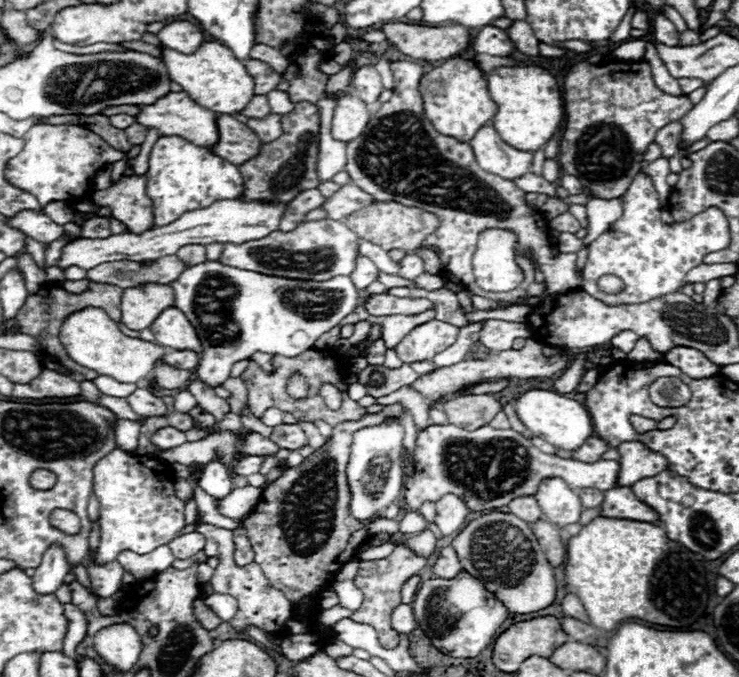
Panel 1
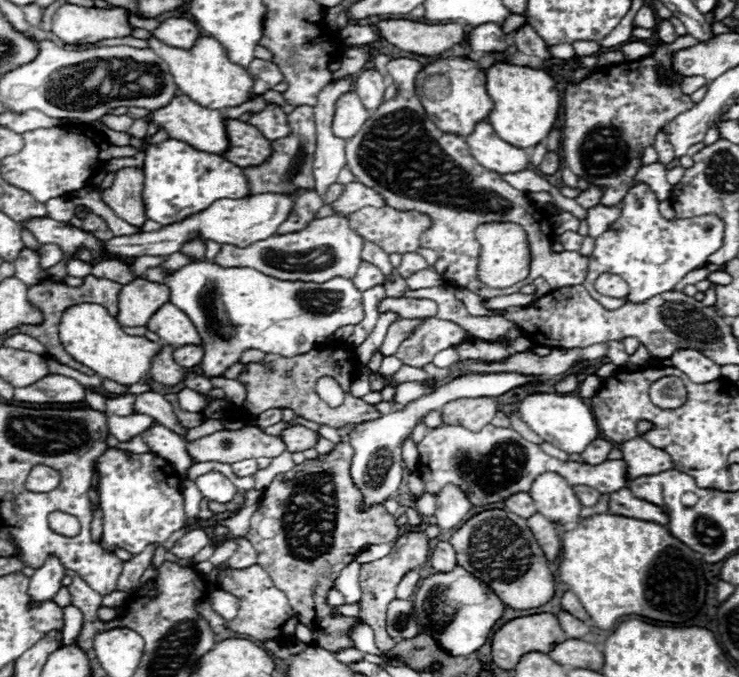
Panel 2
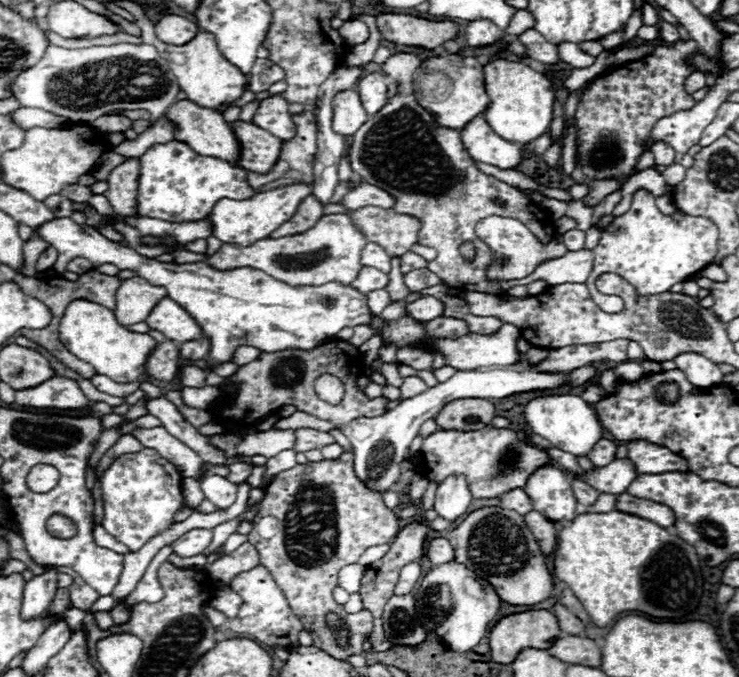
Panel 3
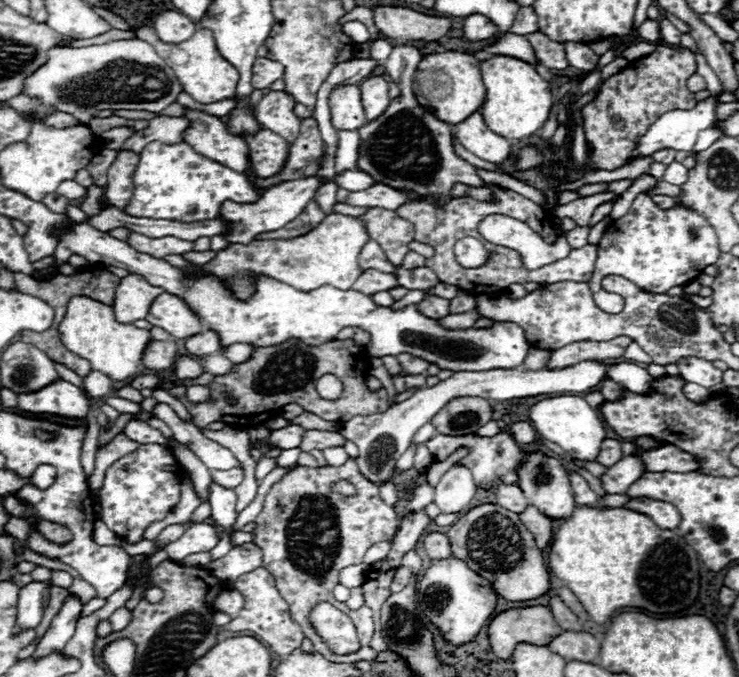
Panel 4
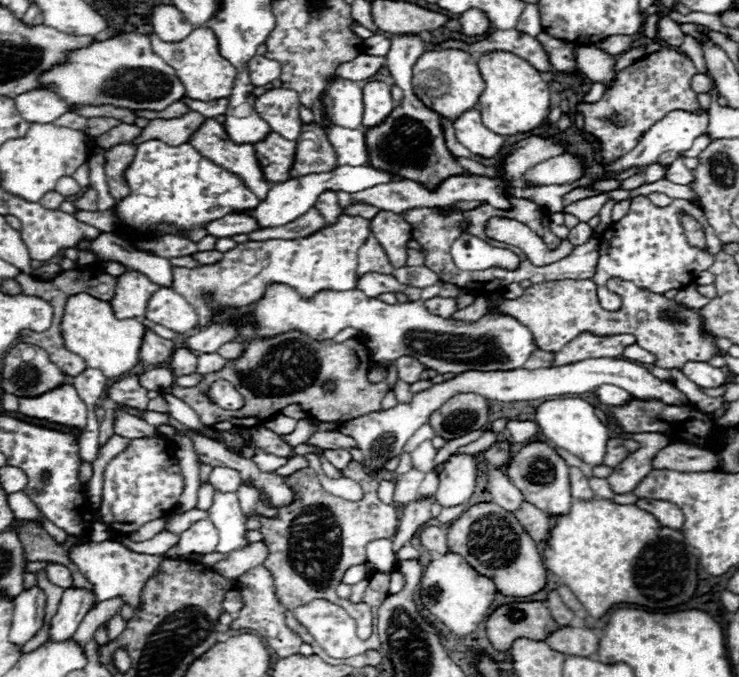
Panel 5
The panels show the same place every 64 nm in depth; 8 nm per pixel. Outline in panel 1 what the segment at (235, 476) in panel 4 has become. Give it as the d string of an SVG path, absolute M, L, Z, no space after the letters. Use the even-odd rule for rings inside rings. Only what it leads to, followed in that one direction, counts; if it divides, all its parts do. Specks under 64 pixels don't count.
M248 456L248 458L242 458L234 464L234 472L240 474L240 476L250 476L254 472L260 470L260 464L266 456Z

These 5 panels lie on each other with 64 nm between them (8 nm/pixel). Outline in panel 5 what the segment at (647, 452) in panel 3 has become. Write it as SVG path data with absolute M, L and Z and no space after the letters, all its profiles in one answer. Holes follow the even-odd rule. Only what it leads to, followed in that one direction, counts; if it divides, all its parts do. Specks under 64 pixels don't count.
M672 442L654 456L652 464L654 468L674 468L678 472L712 472L720 468L720 458L708 448Z

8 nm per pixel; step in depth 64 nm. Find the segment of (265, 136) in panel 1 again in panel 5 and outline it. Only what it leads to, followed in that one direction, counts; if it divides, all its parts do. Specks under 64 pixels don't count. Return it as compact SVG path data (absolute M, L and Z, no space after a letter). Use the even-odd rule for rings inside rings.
M272 88L254 102L254 110L270 124L272 132L278 132L286 140L298 140L300 136L302 122L298 108L298 94L288 88Z

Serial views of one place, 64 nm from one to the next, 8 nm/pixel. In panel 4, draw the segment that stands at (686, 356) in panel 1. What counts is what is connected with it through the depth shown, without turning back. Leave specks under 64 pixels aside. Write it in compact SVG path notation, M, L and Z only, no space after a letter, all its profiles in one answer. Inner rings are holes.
M684 358L684 360L680 360L678 368L680 368L680 376L686 382L694 382L694 384L700 384L704 388L716 386L722 382L722 370L714 368L712 362L708 362L708 360Z

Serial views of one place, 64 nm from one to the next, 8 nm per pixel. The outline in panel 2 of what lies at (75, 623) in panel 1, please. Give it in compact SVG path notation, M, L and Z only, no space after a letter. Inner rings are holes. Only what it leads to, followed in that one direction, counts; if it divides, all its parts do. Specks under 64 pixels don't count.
M66 606L64 608L64 644L72 644L82 628L82 612L76 606Z

